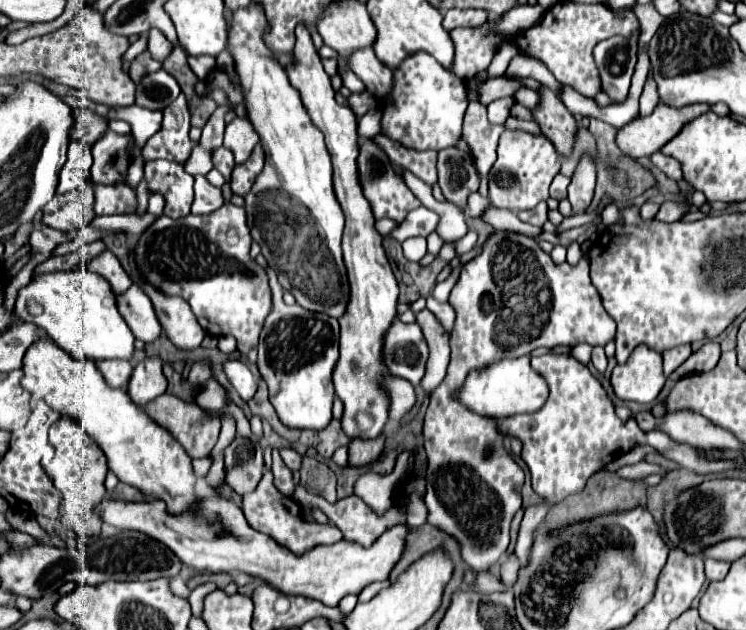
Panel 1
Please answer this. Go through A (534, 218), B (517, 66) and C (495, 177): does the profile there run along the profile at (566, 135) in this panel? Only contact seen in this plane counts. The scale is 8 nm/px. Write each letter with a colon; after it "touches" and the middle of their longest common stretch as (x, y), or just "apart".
A: apart
B: touches (550, 87)
C: touches (552, 144)

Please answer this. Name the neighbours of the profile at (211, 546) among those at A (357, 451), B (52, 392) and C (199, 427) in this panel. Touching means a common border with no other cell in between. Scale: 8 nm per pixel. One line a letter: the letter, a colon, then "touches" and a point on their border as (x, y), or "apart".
A: apart
B: touches (173, 512)
C: apart

